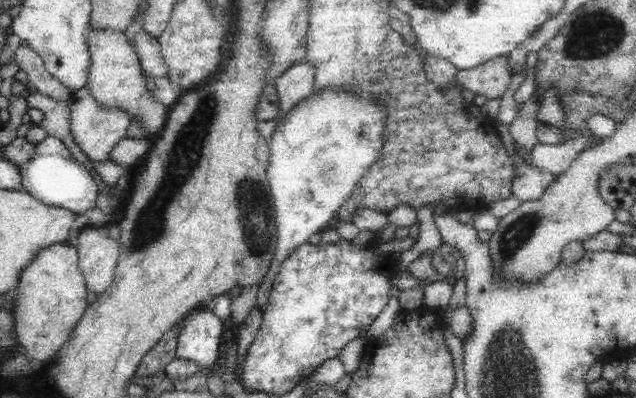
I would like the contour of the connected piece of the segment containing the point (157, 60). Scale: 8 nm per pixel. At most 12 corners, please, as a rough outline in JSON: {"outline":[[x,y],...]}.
{"outline":[[145,32],[136,36],[135,51],[148,76],[168,79],[159,42]]}

